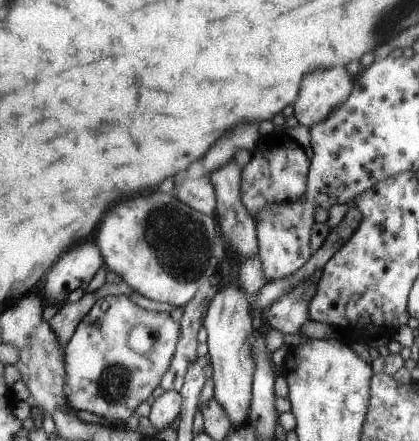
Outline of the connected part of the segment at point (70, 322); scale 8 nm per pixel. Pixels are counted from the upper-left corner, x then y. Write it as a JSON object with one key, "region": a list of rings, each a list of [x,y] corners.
{"region":[[[84,293],[81,300],[70,302],[66,300],[58,309],[58,313],[49,320],[50,326],[57,336],[58,342],[64,348],[70,337],[74,334],[76,327],[88,312],[94,303],[96,297],[93,293]]]}

